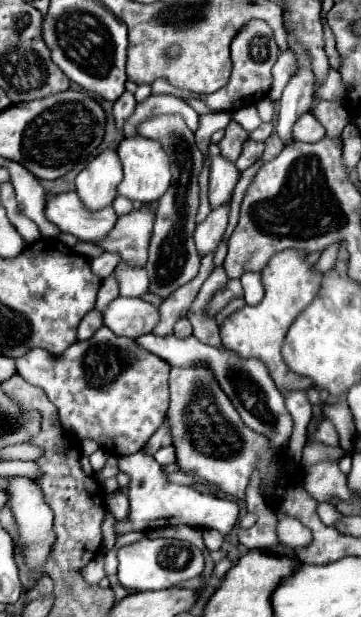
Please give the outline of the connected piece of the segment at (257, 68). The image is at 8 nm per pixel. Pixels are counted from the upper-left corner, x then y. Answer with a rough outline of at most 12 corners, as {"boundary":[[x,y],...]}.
{"boundary":[[266,21],[234,37],[228,85],[200,95],[212,111],[262,99],[280,55]]}

